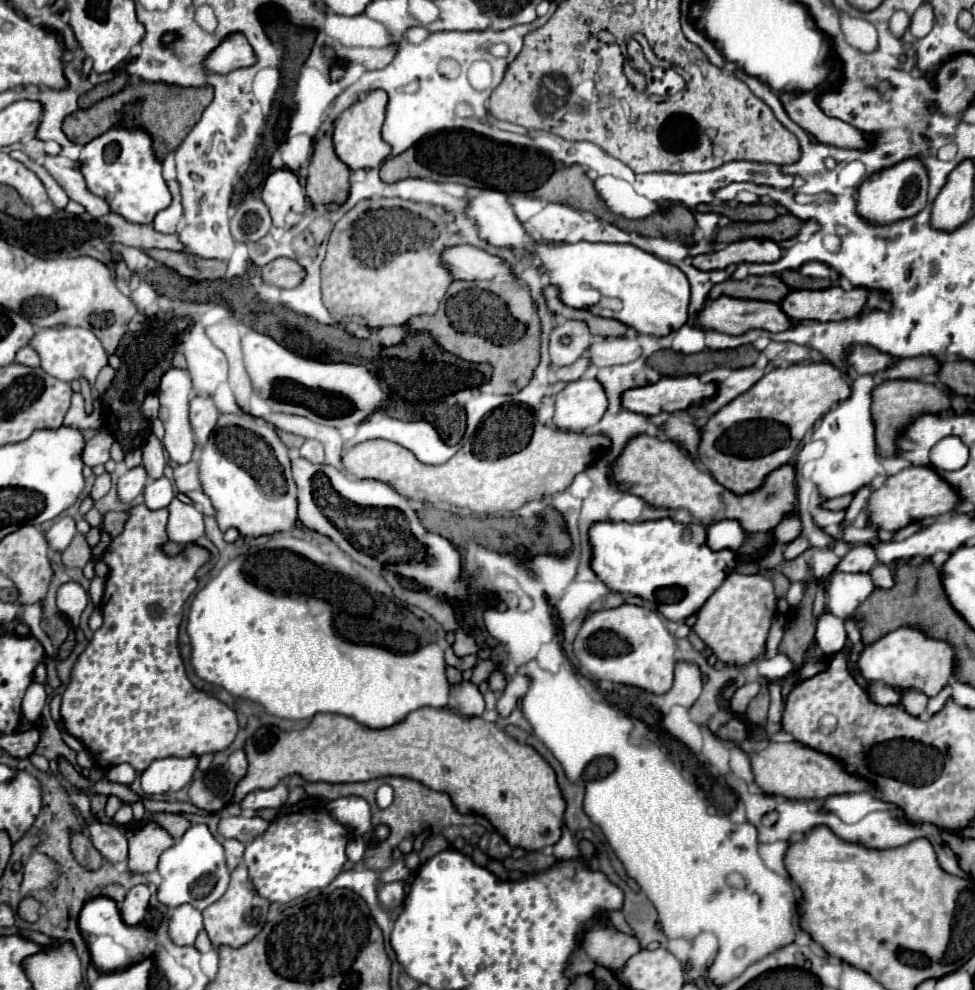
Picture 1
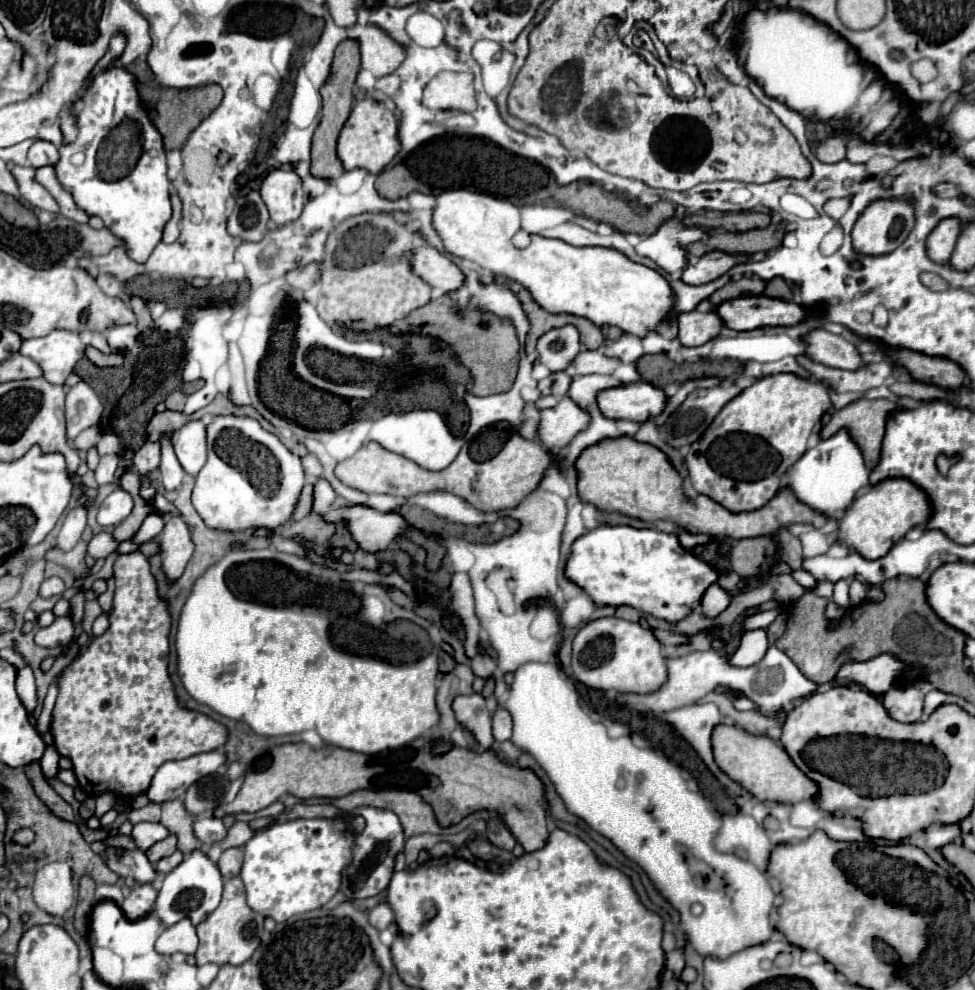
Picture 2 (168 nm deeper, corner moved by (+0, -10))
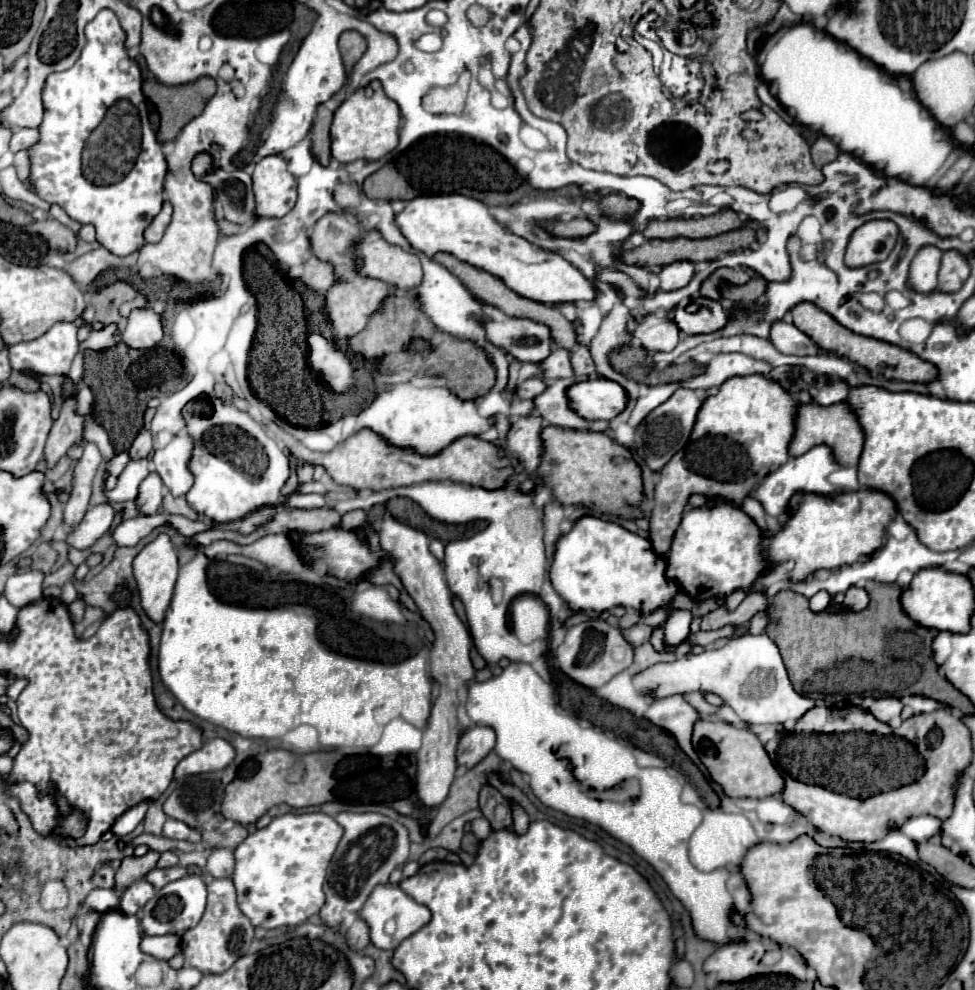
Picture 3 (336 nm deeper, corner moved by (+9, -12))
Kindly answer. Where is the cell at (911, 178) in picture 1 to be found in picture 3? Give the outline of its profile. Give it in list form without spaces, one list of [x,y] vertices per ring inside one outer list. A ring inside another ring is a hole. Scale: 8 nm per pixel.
[[[870,220],[858,226],[846,248],[846,266],[868,266],[882,262],[898,240],[898,226],[890,220]]]

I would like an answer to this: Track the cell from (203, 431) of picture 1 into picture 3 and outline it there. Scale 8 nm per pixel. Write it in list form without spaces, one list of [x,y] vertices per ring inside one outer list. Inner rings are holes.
[[[176,434],[164,448],[154,452],[154,470],[160,474],[174,496],[186,494],[194,482],[194,474],[190,474],[188,468],[192,448],[194,442],[190,442],[188,434]]]

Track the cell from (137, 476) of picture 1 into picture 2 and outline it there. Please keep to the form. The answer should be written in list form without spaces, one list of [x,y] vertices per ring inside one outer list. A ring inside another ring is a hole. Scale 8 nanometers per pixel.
[[[117,488],[103,500],[97,514],[97,522],[101,526],[117,526],[131,514],[131,510],[133,510],[131,494],[125,492],[123,488]]]

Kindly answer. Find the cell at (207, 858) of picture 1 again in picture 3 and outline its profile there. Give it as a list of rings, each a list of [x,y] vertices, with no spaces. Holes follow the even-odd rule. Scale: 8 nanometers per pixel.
[[[186,874],[180,880],[174,880],[156,892],[156,896],[144,906],[144,916],[140,922],[142,922],[144,934],[148,936],[158,936],[158,934],[182,936],[188,928],[200,922],[204,908],[206,908],[206,884],[202,876]]]

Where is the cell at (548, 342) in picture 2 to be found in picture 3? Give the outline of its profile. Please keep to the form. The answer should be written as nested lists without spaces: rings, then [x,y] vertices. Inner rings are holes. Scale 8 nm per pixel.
[[[492,318],[486,322],[486,336],[494,346],[510,352],[520,362],[542,362],[554,350],[550,328],[522,318]]]

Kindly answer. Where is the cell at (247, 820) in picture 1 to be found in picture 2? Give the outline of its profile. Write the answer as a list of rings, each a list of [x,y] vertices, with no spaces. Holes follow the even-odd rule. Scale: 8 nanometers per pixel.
[[[203,816],[203,818],[195,818],[193,820],[193,834],[205,844],[215,844],[215,842],[225,838],[227,828],[223,826],[221,818]]]

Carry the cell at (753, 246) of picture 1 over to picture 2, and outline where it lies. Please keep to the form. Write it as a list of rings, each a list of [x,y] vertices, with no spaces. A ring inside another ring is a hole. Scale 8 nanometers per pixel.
[[[709,252],[683,270],[681,280],[685,284],[707,284],[719,276],[723,276],[731,266],[747,262],[747,256],[731,256],[725,252]]]

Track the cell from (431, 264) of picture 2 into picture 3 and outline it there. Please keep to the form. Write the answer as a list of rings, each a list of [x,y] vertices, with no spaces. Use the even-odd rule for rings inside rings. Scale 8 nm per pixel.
[[[376,230],[368,232],[368,236],[354,248],[354,256],[364,260],[360,268],[362,276],[384,280],[398,290],[414,288],[422,282],[422,264],[418,262],[418,256],[388,244]]]

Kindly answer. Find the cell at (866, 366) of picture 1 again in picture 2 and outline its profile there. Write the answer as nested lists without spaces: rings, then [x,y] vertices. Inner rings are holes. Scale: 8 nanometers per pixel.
[[[823,328],[809,330],[805,334],[805,354],[825,366],[831,368],[859,368],[863,364],[859,352],[851,342],[847,342],[843,336],[831,334]]]

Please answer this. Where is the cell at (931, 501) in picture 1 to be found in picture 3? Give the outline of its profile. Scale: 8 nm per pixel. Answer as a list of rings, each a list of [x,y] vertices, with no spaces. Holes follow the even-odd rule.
[[[856,490],[856,492],[844,492],[834,496],[820,496],[820,494],[796,494],[790,502],[790,520],[778,532],[774,538],[762,538],[760,528],[754,524],[754,520],[744,514],[734,504],[716,504],[716,506],[702,506],[688,514],[684,514],[670,552],[668,552],[668,570],[666,576],[674,578],[682,584],[682,590],[694,600],[706,600],[714,598],[718,594],[726,596],[734,592],[736,588],[748,590],[756,578],[760,578],[760,570],[764,566],[774,568],[778,562],[794,560],[796,568],[790,572],[792,580],[804,580],[808,574],[820,570],[820,568],[838,568],[840,564],[854,564],[854,562],[866,562],[872,558],[872,554],[882,546],[882,538],[886,534],[886,528],[896,518],[898,510],[894,510],[894,502],[890,502],[888,494],[882,494],[880,490]]]

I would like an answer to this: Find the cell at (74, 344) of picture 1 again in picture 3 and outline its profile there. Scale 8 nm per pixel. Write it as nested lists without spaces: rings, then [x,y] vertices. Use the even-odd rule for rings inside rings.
[[[58,322],[36,340],[8,346],[10,364],[14,370],[32,370],[48,376],[66,376],[78,350],[76,326],[72,322]]]

